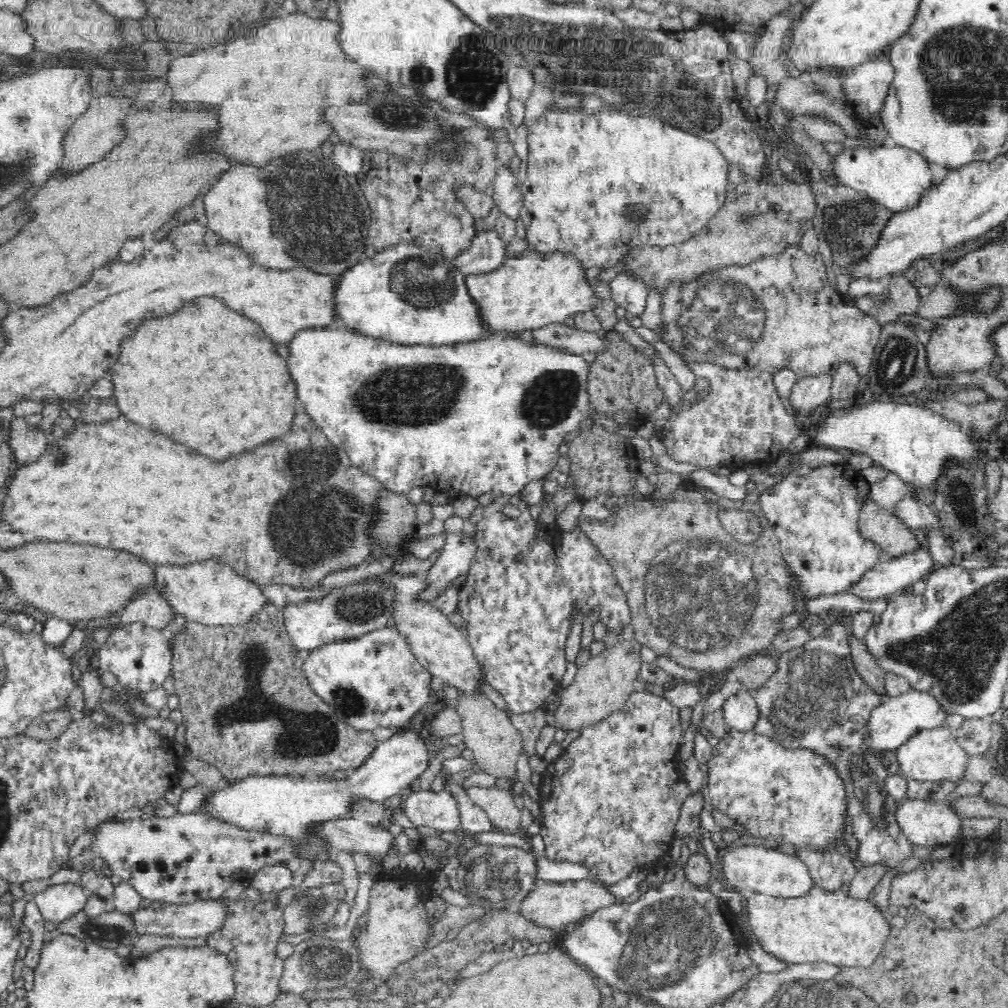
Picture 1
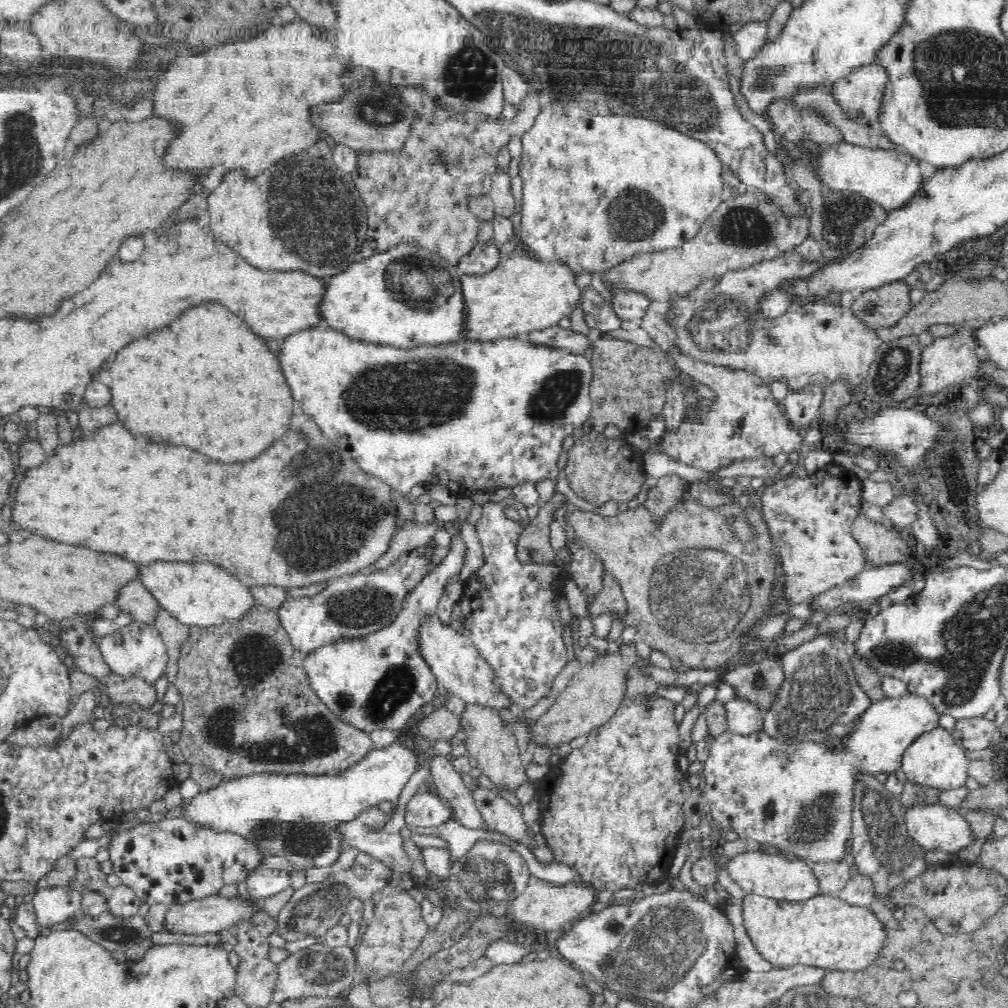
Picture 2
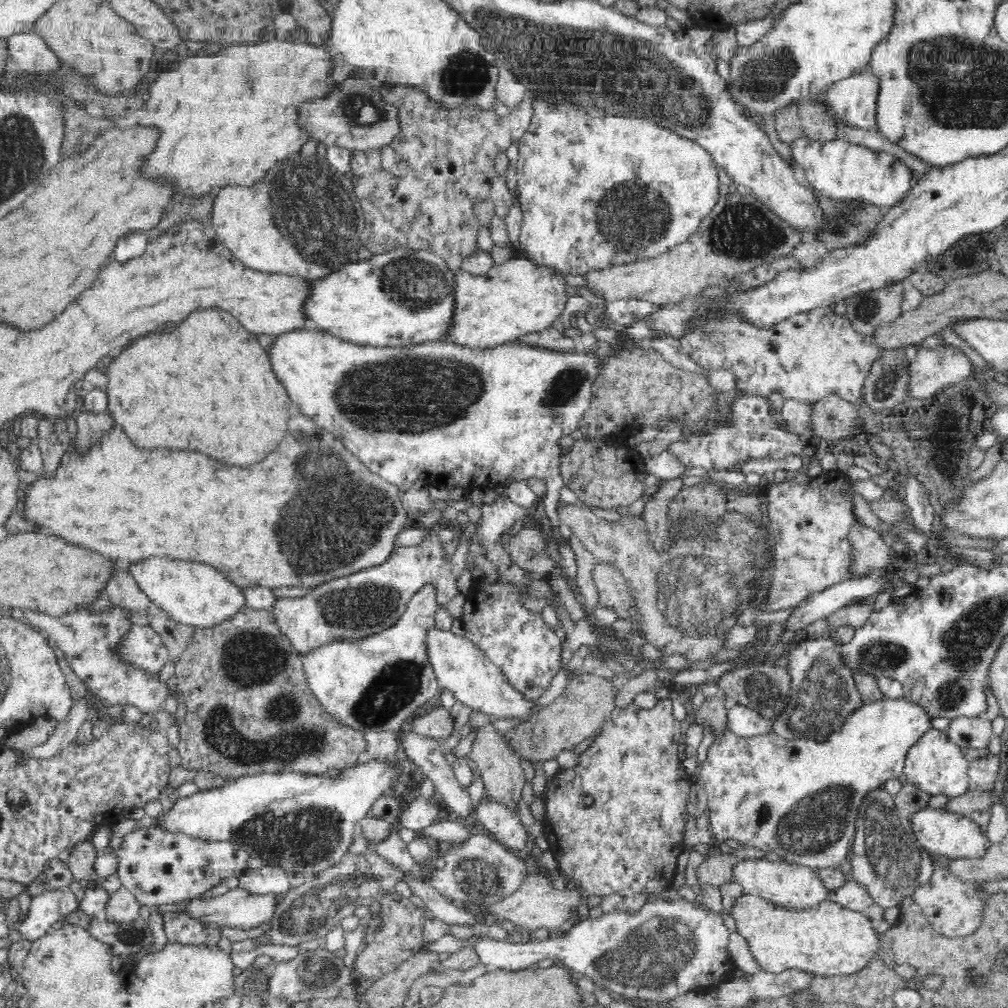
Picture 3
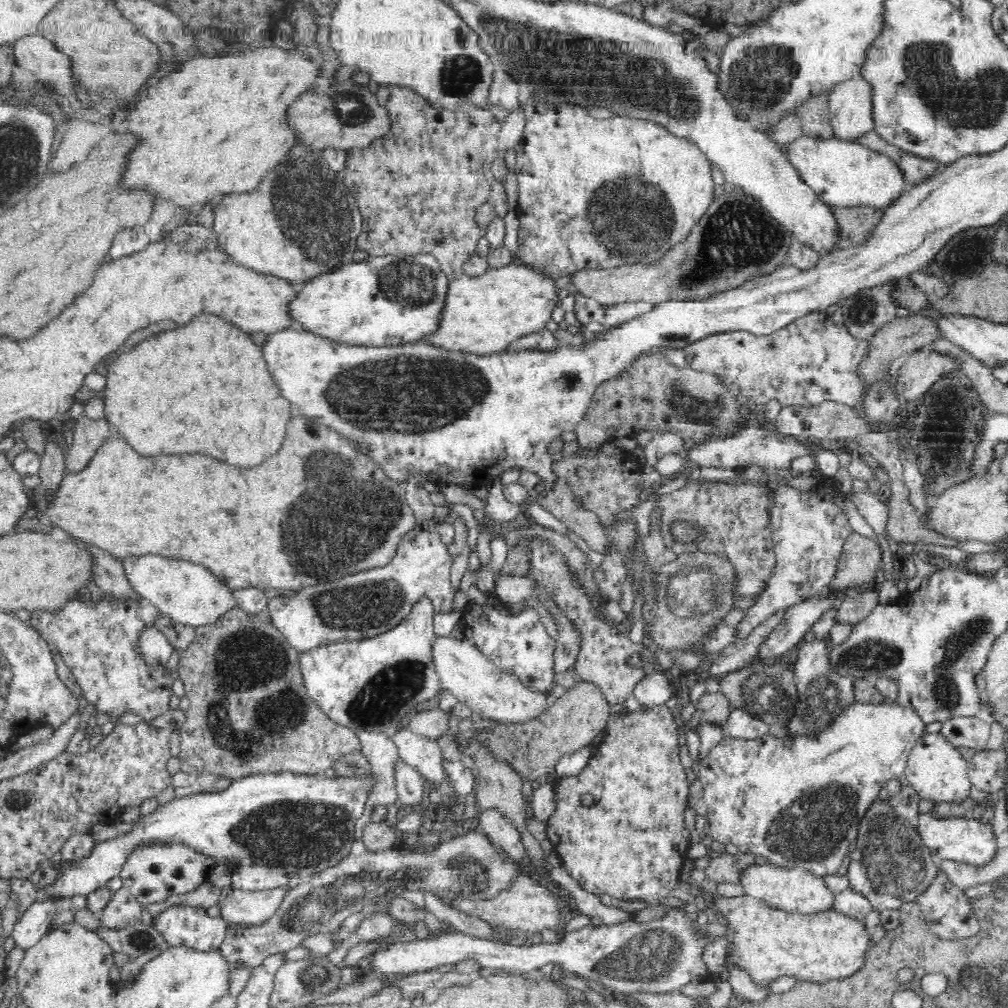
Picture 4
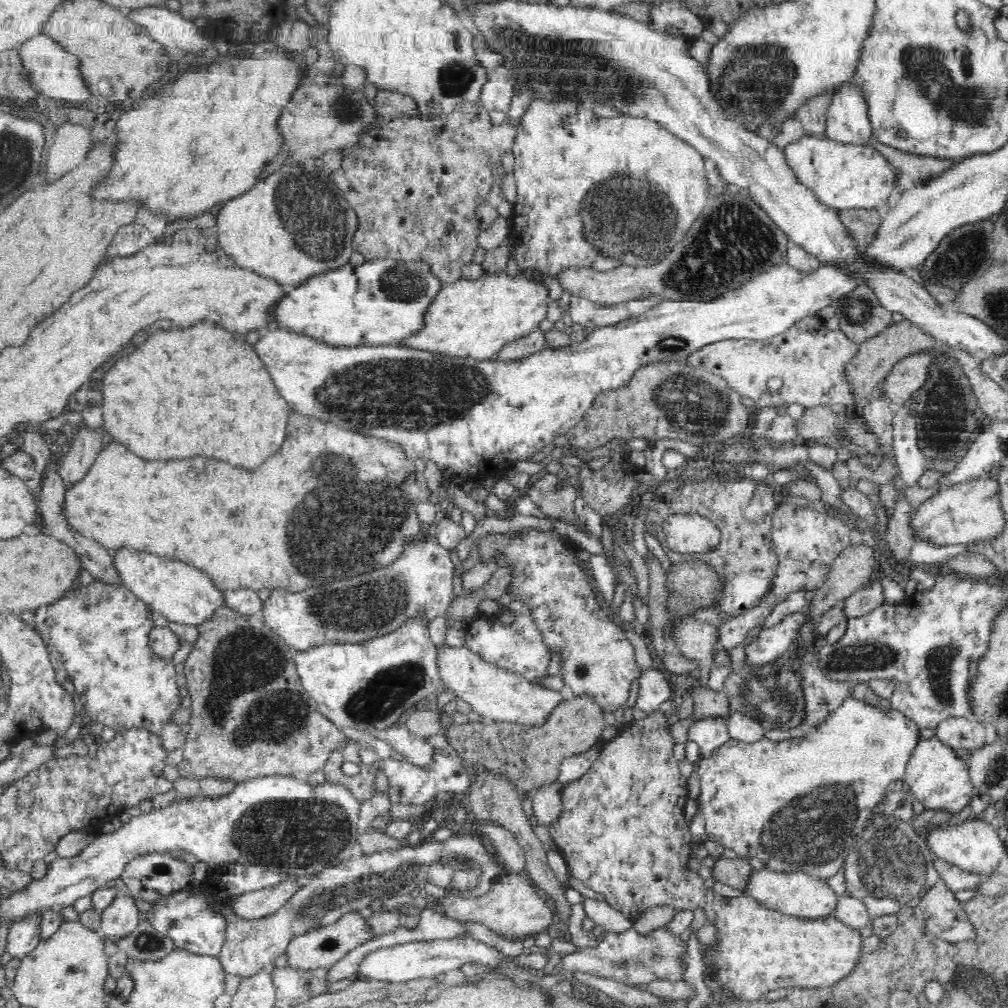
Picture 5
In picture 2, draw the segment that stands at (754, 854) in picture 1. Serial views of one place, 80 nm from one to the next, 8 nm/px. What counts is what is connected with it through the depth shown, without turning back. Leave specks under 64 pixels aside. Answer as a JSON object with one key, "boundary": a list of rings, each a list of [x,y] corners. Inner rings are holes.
{"boundary":[[[740,852],[727,860],[725,868],[730,878],[740,886],[745,895],[767,896],[779,900],[803,901],[808,900],[816,893],[820,893],[818,881],[810,867],[798,858],[790,860],[782,854],[768,852]]]}

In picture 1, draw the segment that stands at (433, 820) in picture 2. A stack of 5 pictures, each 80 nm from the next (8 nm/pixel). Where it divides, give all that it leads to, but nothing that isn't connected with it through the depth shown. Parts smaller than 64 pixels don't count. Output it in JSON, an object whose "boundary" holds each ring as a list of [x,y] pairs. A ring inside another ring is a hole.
{"boundary":[[[414,789],[406,796],[404,810],[409,820],[418,826],[429,826],[442,832],[454,832],[462,827],[462,813],[452,791],[434,794]]]}

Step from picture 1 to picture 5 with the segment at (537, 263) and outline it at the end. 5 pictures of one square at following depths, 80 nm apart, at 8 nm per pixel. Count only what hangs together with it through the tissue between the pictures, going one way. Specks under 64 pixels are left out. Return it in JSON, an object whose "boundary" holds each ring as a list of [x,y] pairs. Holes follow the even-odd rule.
{"boundary":[[[505,269],[503,272],[484,272],[476,280],[464,276],[443,284],[426,312],[426,328],[401,344],[476,360],[492,359],[507,343],[538,329],[540,322],[546,320],[548,301],[550,292],[546,283],[527,271],[519,270],[518,274],[508,274]]]}

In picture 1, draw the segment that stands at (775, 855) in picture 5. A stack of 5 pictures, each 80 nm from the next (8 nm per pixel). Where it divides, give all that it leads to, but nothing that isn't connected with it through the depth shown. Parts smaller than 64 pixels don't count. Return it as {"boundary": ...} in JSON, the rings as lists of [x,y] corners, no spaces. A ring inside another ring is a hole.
{"boundary":[[[911,688],[904,694],[889,697],[870,712],[869,734],[865,740],[873,748],[874,756],[880,758],[882,752],[895,752],[895,748],[915,732],[946,725],[948,714],[932,693]],[[732,728],[713,747],[707,766],[708,796],[712,806],[743,826],[748,835],[778,843],[788,842],[798,851],[812,849],[820,853],[834,850],[834,844],[829,842],[839,835],[841,822],[848,815],[844,785],[830,764],[821,756],[814,755],[809,746],[788,750],[767,736],[754,734],[753,730],[738,732]]]}

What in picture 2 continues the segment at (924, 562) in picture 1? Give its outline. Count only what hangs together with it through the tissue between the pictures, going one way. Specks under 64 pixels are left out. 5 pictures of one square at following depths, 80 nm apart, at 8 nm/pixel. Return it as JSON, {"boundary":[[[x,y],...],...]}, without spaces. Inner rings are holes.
{"boundary":[[[911,555],[905,561],[892,564],[876,565],[876,563],[871,563],[868,565],[867,569],[864,570],[864,572],[860,572],[854,580],[840,584],[840,586],[832,588],[832,590],[825,594],[816,596],[816,598],[811,601],[811,607],[815,612],[831,610],[833,613],[840,604],[848,602],[854,603],[854,605],[867,607],[869,604],[875,603],[881,596],[894,592],[894,590],[900,588],[902,584],[911,582],[912,578],[914,578],[914,572],[916,572],[918,566],[920,566],[920,559],[922,559],[922,556],[914,557]]]}

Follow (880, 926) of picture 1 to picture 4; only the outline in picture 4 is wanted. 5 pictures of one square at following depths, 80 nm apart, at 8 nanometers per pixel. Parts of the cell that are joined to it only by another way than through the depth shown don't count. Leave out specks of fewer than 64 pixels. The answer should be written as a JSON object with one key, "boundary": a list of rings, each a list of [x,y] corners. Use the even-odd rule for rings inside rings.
{"boundary":[[[744,894],[736,898],[717,895],[713,907],[728,920],[728,964],[747,972],[756,985],[767,985],[778,976],[796,976],[819,983],[850,977],[864,966],[866,954],[872,948],[864,921],[838,912],[833,906],[815,913],[786,912]]]}

